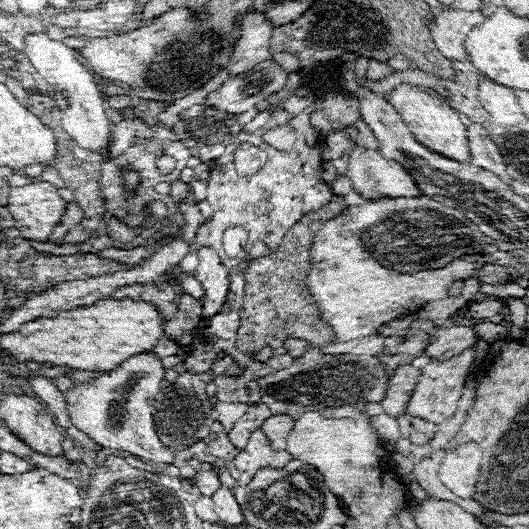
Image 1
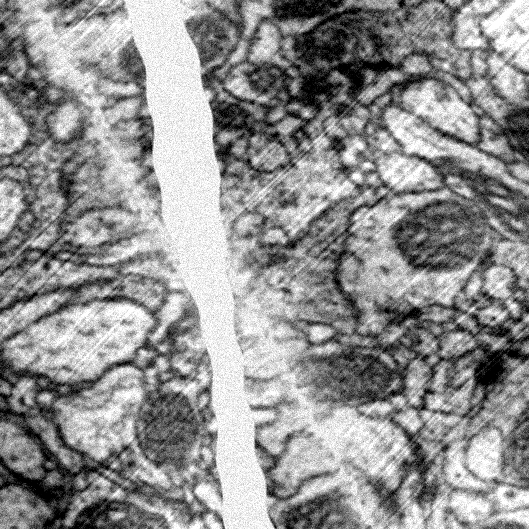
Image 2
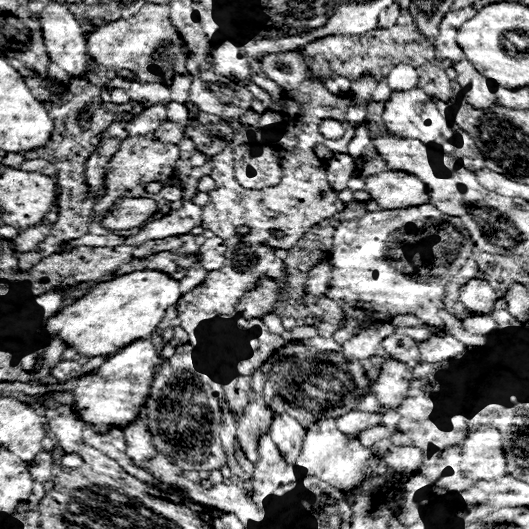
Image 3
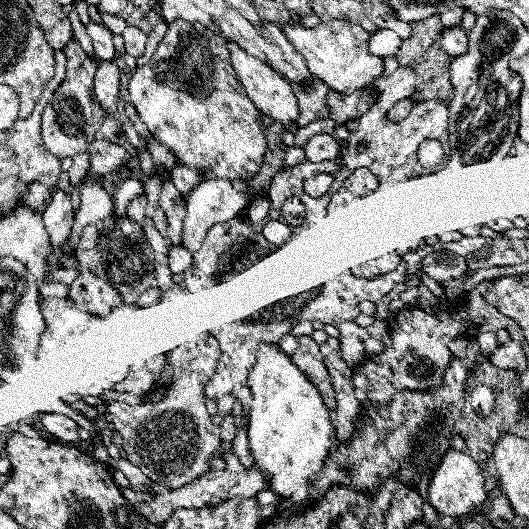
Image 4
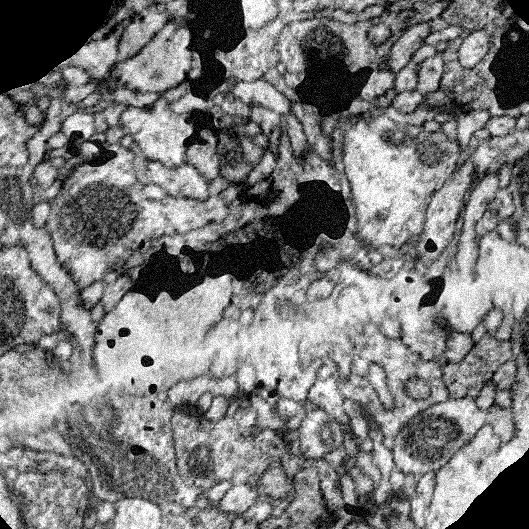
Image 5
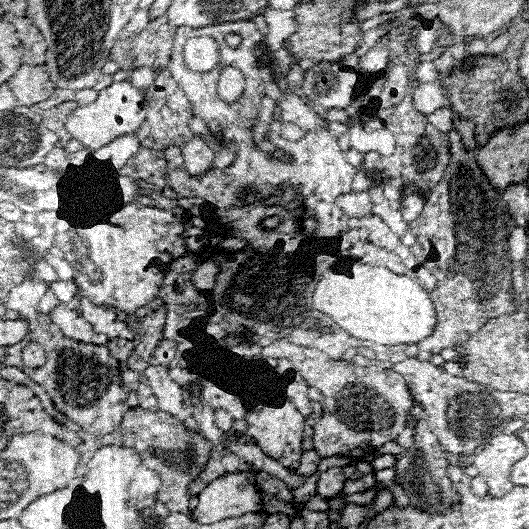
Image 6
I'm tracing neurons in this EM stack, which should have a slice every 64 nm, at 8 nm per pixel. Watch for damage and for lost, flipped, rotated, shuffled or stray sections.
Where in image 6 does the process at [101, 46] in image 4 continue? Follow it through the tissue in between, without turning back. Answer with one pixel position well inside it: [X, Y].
[6, 333]

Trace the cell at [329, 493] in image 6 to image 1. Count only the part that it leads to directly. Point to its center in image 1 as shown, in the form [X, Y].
[224, 503]

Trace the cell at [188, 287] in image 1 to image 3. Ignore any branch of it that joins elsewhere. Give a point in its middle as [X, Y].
[61, 273]

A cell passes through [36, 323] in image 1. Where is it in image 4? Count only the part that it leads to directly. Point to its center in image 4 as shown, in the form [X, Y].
[290, 423]

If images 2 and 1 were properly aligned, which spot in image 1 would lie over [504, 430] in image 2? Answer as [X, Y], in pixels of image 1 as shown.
[485, 444]

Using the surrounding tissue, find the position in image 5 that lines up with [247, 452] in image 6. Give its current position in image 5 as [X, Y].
[179, 103]

